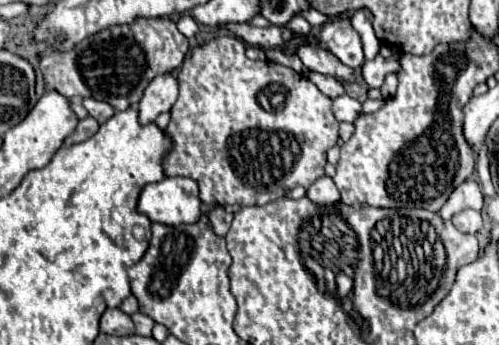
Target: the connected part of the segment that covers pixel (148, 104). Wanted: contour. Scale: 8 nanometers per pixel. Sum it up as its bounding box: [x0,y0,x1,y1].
[138,73,178,125]

